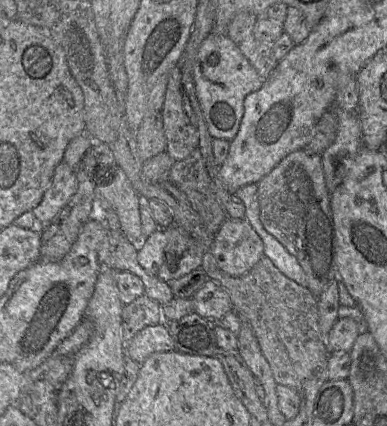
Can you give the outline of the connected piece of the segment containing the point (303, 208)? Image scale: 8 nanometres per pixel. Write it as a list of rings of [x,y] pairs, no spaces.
[[[306,149],[293,151],[264,176],[257,187],[263,227],[297,259],[307,277],[308,289],[318,298],[338,276],[330,193],[321,156]]]

